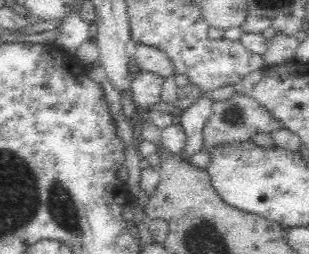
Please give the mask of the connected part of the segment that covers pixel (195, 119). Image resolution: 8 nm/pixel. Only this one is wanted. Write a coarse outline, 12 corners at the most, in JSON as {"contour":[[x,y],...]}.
{"contour":[[202,92],[176,120],[187,136],[181,153],[190,162],[204,146],[203,128],[214,104]]}

